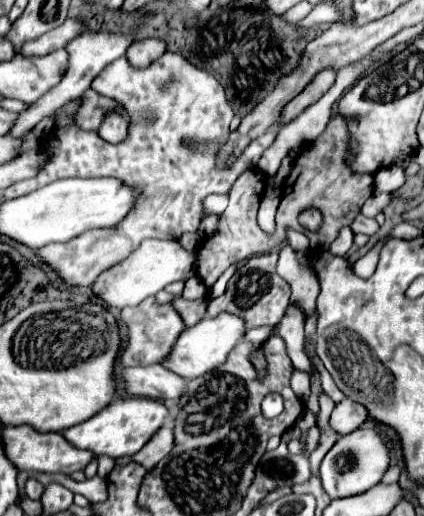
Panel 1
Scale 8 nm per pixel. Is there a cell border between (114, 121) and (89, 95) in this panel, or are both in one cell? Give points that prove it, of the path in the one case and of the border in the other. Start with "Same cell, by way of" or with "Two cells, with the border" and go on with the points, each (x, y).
Two cells, with the border (98, 131), (100, 129), (100, 126), (102, 125), (105, 113), (107, 113), (107, 111), (111, 109), (111, 107), (118, 106)

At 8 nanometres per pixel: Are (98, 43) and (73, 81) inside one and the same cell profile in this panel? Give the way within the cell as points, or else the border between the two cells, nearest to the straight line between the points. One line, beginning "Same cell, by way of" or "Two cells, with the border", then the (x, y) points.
Same cell, by way of (84, 60)

